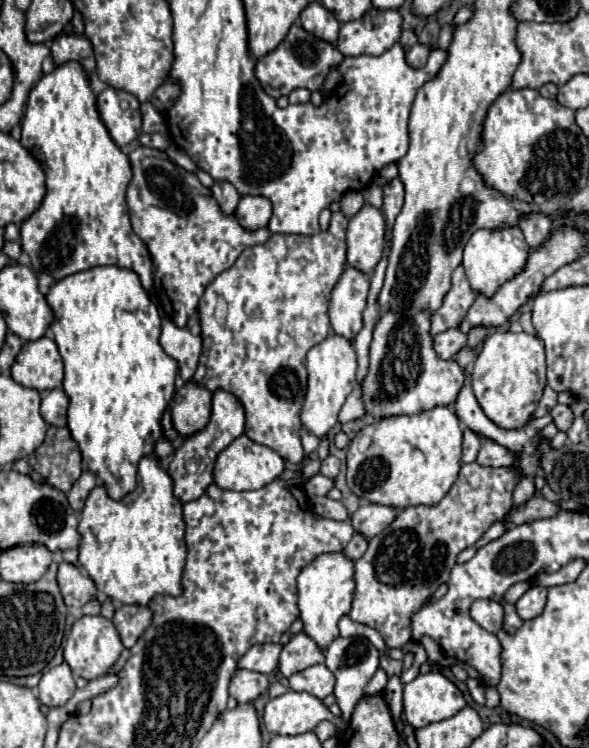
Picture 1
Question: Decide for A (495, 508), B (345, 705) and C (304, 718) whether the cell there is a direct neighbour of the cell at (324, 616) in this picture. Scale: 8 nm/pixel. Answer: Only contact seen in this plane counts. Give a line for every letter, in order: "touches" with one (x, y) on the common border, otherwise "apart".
A: touches (353, 589)
B: touches (331, 642)
C: apart

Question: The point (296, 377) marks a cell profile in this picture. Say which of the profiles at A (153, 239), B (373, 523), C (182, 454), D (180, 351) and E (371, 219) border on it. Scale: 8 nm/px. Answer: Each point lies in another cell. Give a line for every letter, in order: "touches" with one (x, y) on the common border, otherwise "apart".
A: touches (229, 268)
B: apart
C: touches (239, 402)
D: touches (199, 356)
E: touches (346, 242)

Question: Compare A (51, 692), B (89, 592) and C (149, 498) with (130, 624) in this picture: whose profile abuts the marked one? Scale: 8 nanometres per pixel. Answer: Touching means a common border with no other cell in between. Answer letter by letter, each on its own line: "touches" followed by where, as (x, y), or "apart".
A: apart
B: apart
C: touches (133, 604)

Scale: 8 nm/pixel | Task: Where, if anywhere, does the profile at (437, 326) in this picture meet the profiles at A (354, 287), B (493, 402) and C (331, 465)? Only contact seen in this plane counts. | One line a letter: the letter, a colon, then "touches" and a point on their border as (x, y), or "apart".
A: apart
B: apart
C: apart

